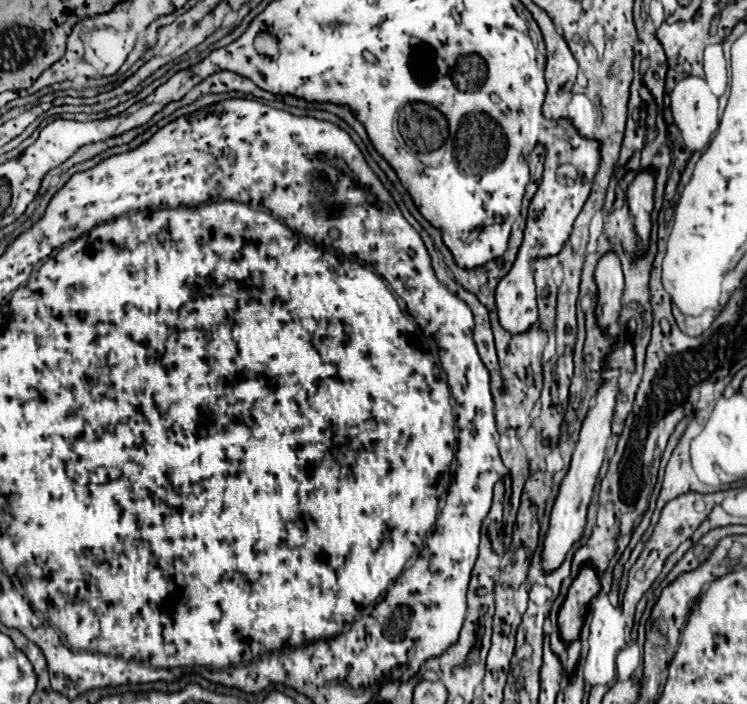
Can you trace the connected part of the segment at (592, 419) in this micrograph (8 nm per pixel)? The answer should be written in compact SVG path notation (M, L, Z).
M626 337L622 343L618 343L610 357L608 357L608 365L602 373L602 379L604 379L604 385L600 387L596 399L594 399L594 405L592 409L588 411L584 423L582 423L582 431L580 431L580 439L578 439L578 445L574 449L574 455L572 455L572 463L570 463L570 469L564 477L564 481L560 483L560 491L558 491L558 497L554 501L554 507L552 507L552 515L550 515L550 529L546 533L546 539L544 539L544 549L542 549L542 569L544 573L550 573L554 569L558 569L562 565L562 561L566 559L566 553L572 549L572 545L582 537L584 533L584 527L586 527L586 511L588 511L588 505L590 505L590 499L592 499L592 493L594 493L594 485L596 485L596 479L598 479L598 471L600 471L600 465L604 461L604 451L606 451L606 443L610 439L610 421L612 421L612 413L614 413L614 405L616 405L616 395L618 395L618 375L622 371L632 371L634 367L634 347L630 345L630 337Z

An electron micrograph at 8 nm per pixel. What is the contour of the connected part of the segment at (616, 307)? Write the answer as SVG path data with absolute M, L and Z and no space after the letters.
M616 253L604 255L596 265L596 285L598 285L598 305L596 305L596 321L602 331L608 331L612 323L618 323L620 317L620 301L624 289L624 277L620 259Z

